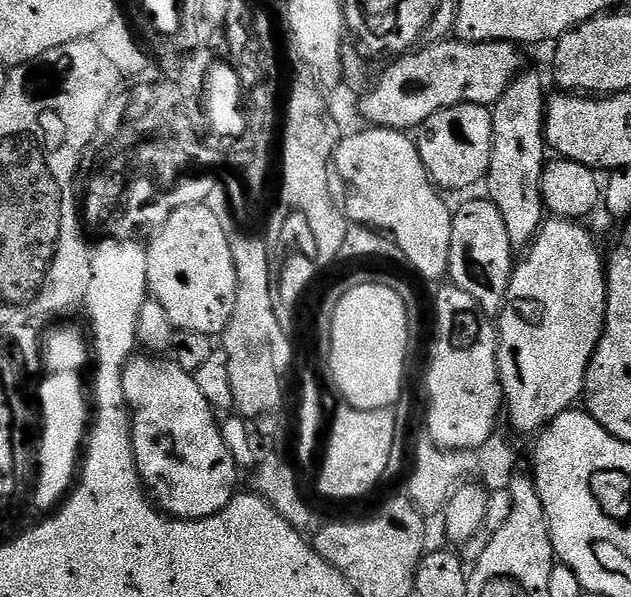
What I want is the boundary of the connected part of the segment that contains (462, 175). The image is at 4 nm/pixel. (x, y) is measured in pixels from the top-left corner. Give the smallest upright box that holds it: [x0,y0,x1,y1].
[415,104,493,189]

